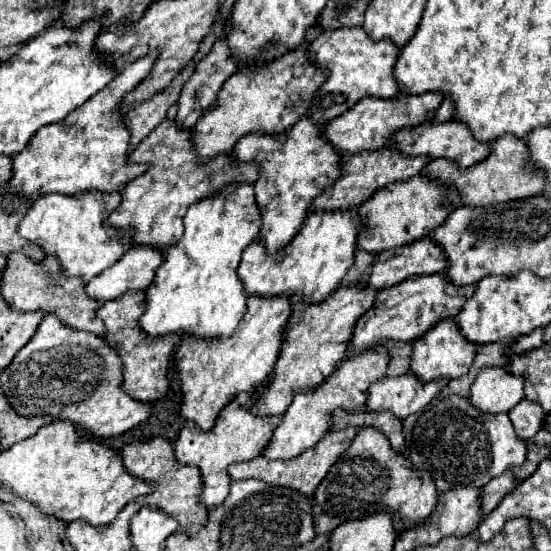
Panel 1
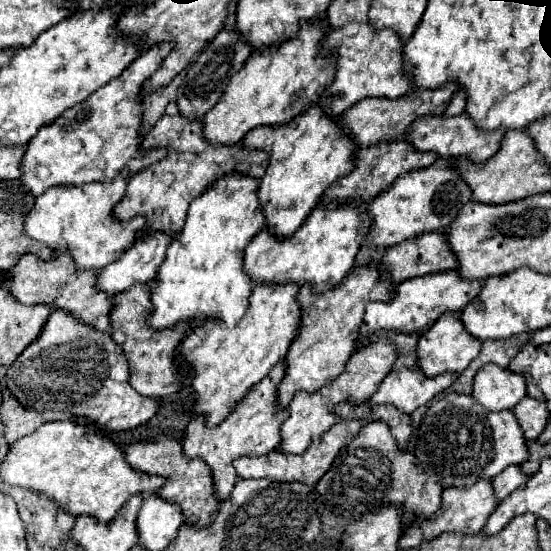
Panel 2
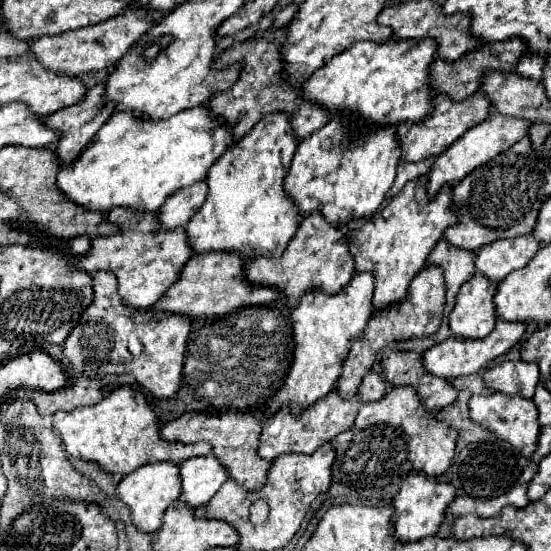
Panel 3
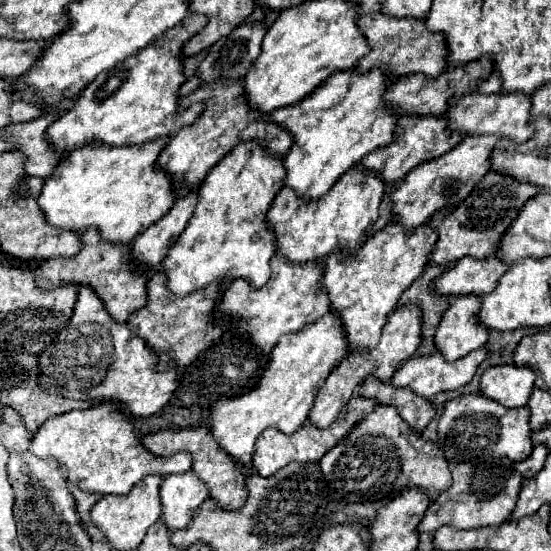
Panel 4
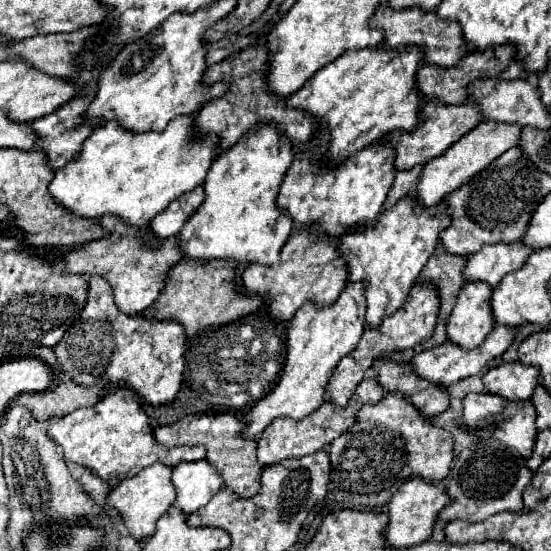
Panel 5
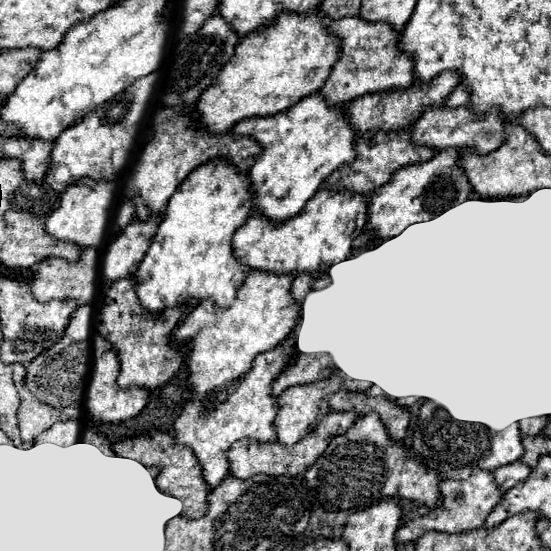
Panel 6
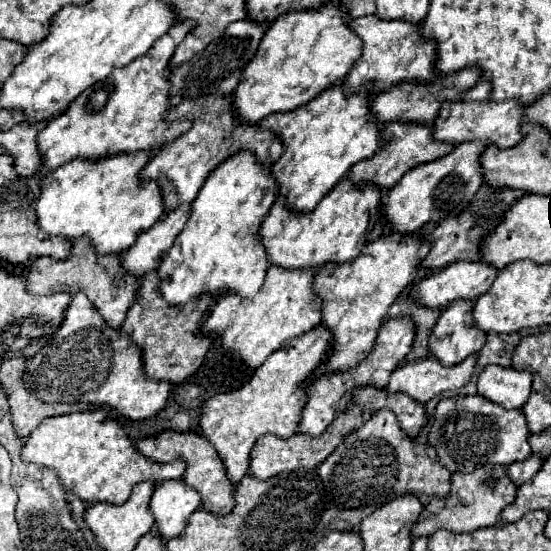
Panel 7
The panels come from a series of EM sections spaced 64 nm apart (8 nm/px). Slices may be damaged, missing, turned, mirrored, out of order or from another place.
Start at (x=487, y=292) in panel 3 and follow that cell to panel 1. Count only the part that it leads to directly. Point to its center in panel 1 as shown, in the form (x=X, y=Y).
(x=443, y=354)

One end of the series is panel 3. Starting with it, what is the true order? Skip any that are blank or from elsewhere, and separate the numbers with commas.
3, 5, 4, 7, 6, 2, 1

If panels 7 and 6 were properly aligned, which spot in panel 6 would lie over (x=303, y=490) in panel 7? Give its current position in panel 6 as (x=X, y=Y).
(x=290, y=488)

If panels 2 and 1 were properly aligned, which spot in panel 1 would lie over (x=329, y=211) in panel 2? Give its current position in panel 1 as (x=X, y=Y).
(x=329, y=211)

